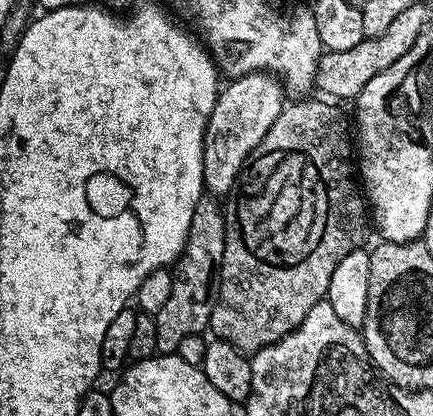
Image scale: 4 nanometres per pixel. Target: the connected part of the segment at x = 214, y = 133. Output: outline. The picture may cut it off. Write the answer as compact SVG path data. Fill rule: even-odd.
M250 72L247 76L234 77L228 84L231 85L228 88L226 85L215 98L213 114L209 114L209 122L203 135L203 187L216 198L226 197L230 193L237 174L243 168L249 154L258 146L261 138L269 134L269 126L277 122L277 114L281 114L285 107L284 85L270 72Z

